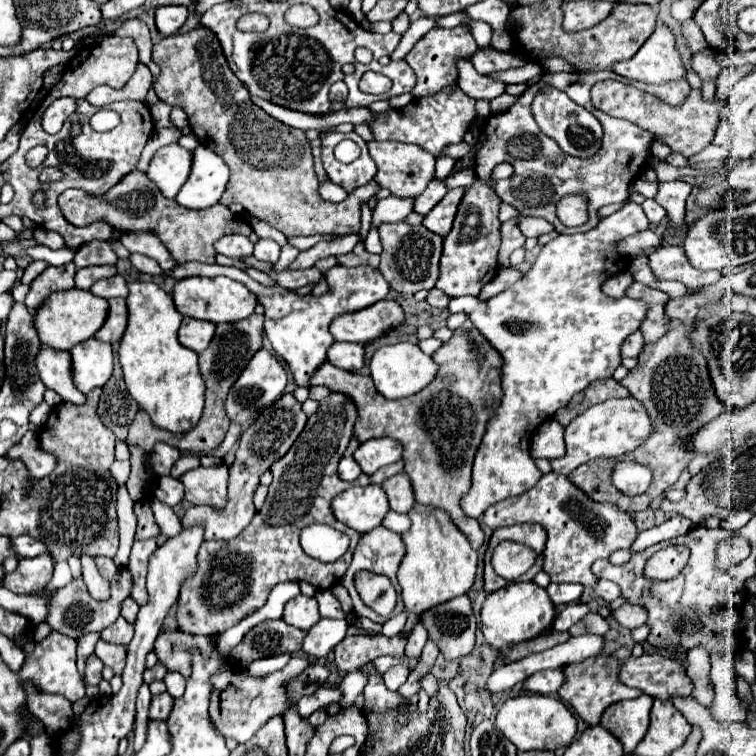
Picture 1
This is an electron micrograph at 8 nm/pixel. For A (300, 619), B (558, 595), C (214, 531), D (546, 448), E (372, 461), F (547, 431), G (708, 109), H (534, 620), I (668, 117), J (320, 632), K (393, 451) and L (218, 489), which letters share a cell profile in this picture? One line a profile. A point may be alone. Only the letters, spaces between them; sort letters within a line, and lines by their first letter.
A
B
C
D F
E K
G I
H
J
L

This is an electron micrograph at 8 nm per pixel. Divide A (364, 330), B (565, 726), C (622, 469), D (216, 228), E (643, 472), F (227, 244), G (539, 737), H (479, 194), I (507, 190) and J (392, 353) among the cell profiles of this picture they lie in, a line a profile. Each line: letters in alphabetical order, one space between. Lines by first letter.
A
B G
C E
D
F
H
I
J

